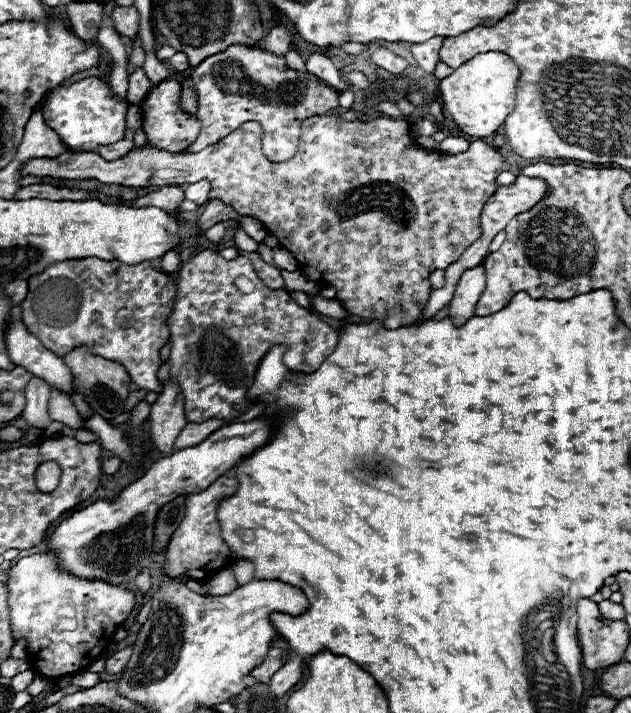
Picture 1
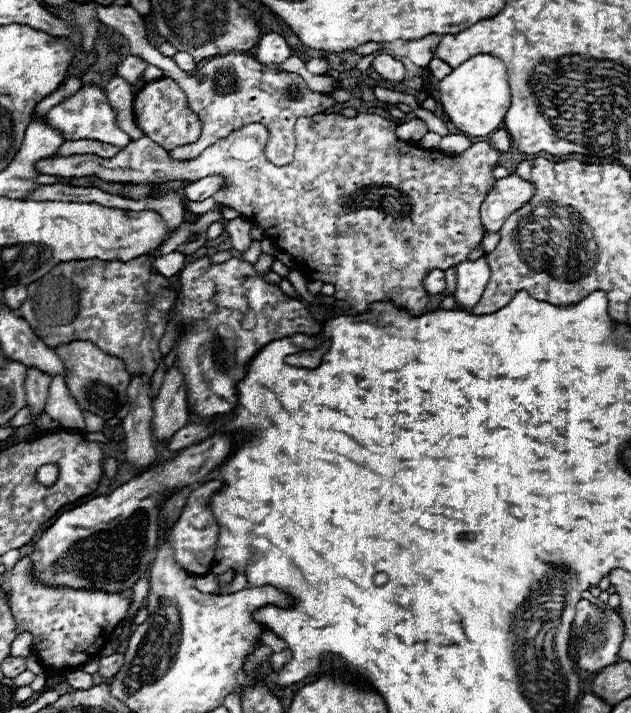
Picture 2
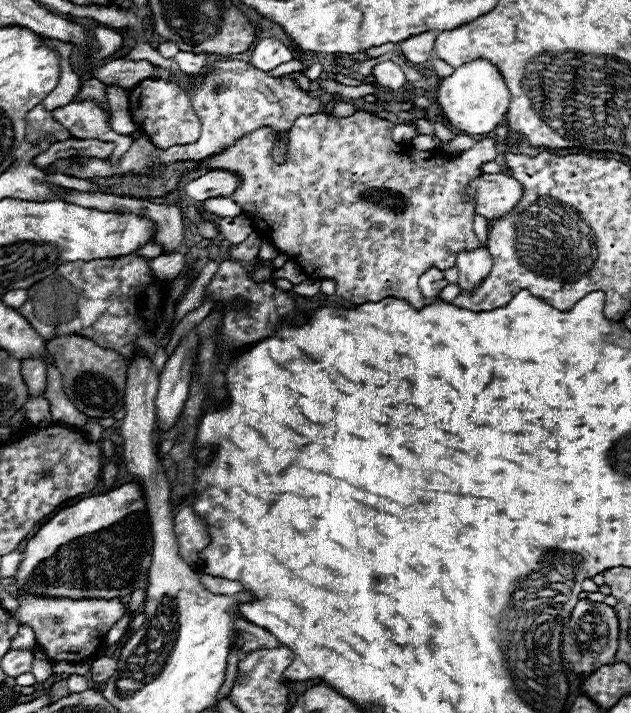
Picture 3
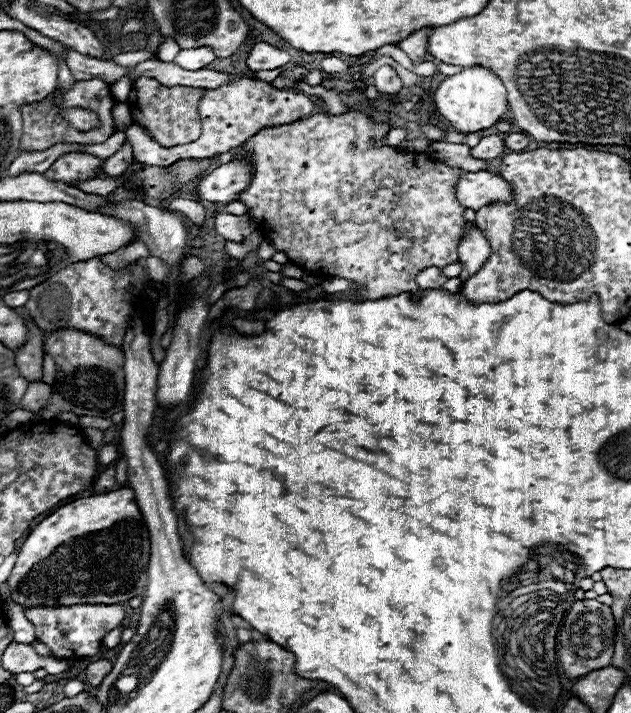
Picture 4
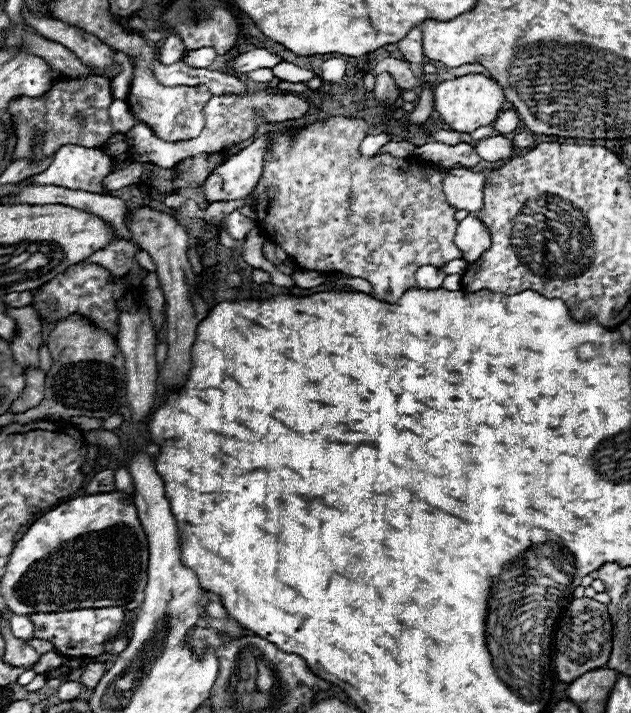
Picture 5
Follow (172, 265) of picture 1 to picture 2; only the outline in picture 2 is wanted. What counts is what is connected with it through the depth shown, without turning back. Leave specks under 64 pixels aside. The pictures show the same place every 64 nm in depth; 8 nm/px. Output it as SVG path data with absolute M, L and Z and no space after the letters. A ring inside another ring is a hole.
M170 252L170 254L158 256L152 266L164 278L172 278L172 276L176 276L184 268L184 264L186 262L184 262L184 254L182 252Z

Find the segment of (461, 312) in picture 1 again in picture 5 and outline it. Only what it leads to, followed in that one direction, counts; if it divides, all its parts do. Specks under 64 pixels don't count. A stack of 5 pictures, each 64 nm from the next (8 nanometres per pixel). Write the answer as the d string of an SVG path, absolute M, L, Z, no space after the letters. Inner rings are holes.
M468 214L464 220L460 220L454 242L464 252L464 260L468 264L472 264L476 258L480 258L480 254L484 250L488 250L490 234L488 234L488 228L482 220Z

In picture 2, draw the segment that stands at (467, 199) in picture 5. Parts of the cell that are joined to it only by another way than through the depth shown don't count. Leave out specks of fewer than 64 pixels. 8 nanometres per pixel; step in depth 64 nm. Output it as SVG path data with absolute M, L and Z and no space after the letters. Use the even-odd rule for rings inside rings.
M510 174L506 178L496 178L494 186L486 194L482 206L480 206L480 218L486 230L498 232L498 228L504 224L504 220L516 212L528 198L532 198L534 186L530 182L524 182L520 176Z

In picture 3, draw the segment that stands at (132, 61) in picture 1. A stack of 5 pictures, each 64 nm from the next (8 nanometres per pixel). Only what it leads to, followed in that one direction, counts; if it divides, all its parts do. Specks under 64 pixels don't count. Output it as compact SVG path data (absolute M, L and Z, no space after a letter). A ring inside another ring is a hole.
M112 60L108 64L96 66L96 68L86 68L86 72L92 72L94 78L98 78L104 84L114 84L122 86L126 90L132 90L138 82L146 78L156 78L156 80L166 80L166 82L178 82L178 76L170 74L170 70L164 70L160 66L152 66L146 60L140 62L130 62L130 60Z

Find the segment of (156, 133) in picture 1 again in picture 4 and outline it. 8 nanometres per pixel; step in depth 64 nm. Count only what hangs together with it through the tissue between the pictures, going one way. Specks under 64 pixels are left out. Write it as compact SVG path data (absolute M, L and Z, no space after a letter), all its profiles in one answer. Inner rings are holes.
M138 78L132 84L128 106L132 110L132 118L136 124L146 128L162 146L176 146L194 142L200 136L202 122L198 116L198 104L206 94L204 88L190 86L160 86L154 78Z

